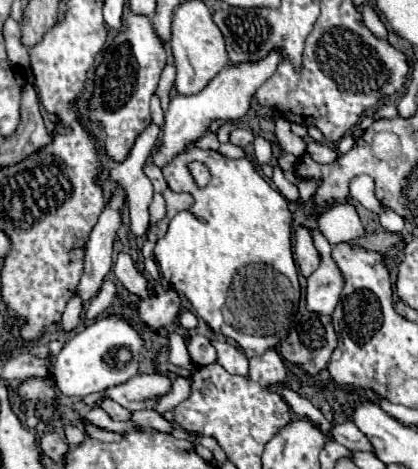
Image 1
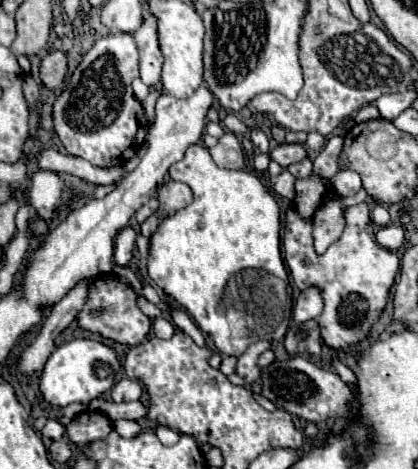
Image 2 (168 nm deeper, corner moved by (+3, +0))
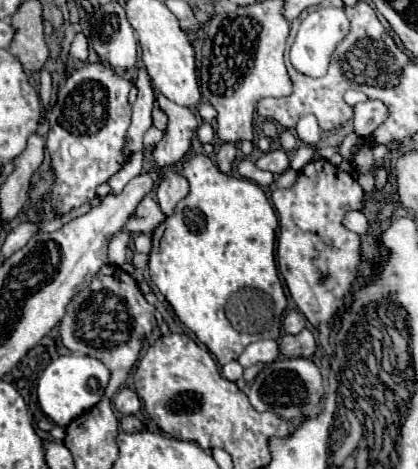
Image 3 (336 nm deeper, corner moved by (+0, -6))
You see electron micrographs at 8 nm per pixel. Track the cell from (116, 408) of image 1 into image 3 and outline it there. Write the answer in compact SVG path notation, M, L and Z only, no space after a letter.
M129 415L129 417L123 417L123 419L121 419L121 429L123 429L125 433L137 433L137 431L143 429L143 423L141 423L137 417Z

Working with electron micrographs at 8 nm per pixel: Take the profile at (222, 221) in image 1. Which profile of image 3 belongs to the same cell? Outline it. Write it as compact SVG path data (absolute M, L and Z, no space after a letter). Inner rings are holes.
M207 155L191 157L181 175L189 181L189 193L185 199L181 199L181 203L177 203L173 215L165 217L165 221L151 235L153 249L149 253L149 275L181 323L191 329L203 345L207 345L219 365L225 365L237 359L249 343L279 337L287 299L275 265L277 215L259 185L243 177L221 173ZM185 207L197 207L205 213L207 227L201 233L193 235L183 225L181 213Z

